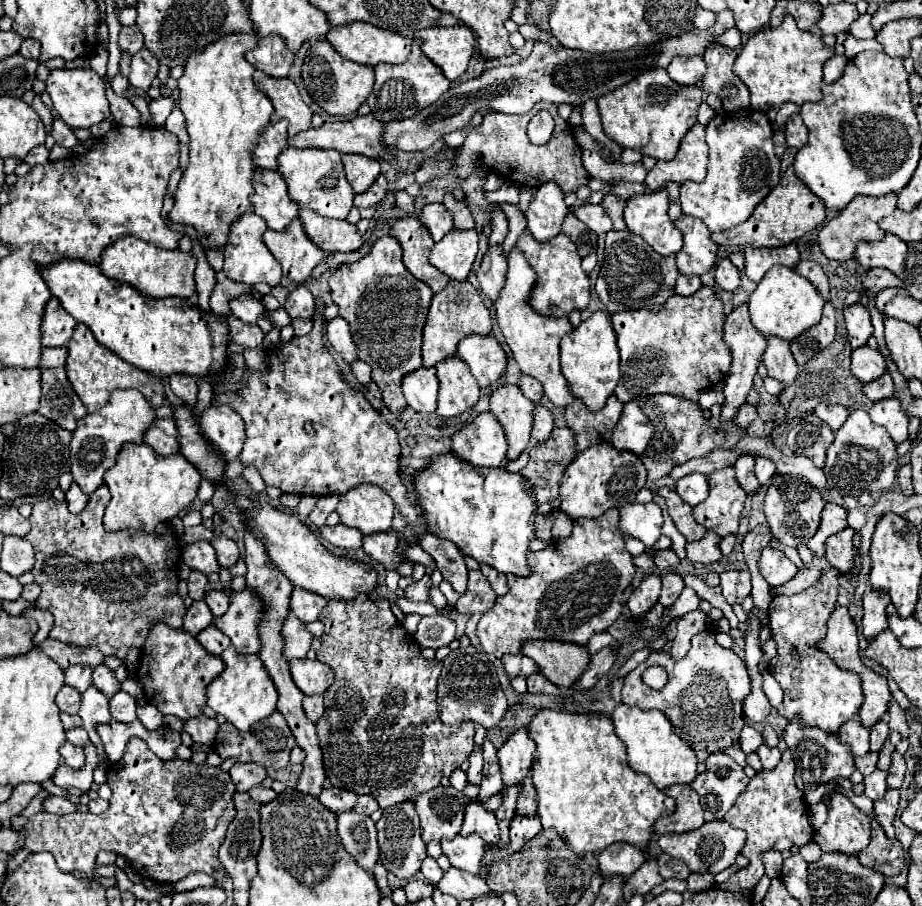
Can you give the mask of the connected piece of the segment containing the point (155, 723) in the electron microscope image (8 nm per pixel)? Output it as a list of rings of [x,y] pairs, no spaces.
[[[150,703],[140,705],[136,713],[138,713],[138,719],[142,721],[142,725],[144,725],[146,729],[158,729],[158,727],[162,725],[164,715],[162,715],[160,711],[156,711],[156,707],[152,707]]]

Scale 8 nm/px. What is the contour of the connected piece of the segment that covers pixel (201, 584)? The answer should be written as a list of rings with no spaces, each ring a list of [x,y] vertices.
[[[192,571],[190,577],[188,577],[188,589],[190,589],[188,595],[192,599],[202,599],[204,591],[206,591],[206,585],[208,585],[208,575],[200,573],[200,571]]]

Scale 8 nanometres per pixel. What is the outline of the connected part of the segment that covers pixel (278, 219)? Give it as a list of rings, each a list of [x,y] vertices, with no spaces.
[[[256,169],[252,179],[254,195],[250,197],[254,213],[262,215],[270,229],[282,231],[298,217],[298,205],[286,191],[284,177],[276,169]]]

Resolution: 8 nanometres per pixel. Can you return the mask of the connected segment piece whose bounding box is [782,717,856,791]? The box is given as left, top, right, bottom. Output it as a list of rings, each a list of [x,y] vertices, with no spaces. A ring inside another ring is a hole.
[[[798,717],[788,721],[786,729],[788,731],[782,733],[782,739],[786,741],[788,749],[792,751],[792,757],[794,757],[794,763],[796,763],[794,781],[802,791],[816,789],[820,783],[826,783],[834,777],[850,777],[856,771],[854,755],[852,755],[850,747],[846,743],[842,743],[836,733],[822,731],[820,727],[808,727],[808,725],[804,727]]]

